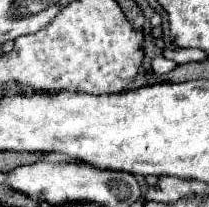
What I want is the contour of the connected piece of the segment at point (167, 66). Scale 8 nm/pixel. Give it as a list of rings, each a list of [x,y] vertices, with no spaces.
[[[159,55],[159,57],[151,59],[151,67],[153,67],[153,71],[155,71],[157,75],[165,75],[165,73],[171,73],[171,71],[177,67],[177,63]]]

